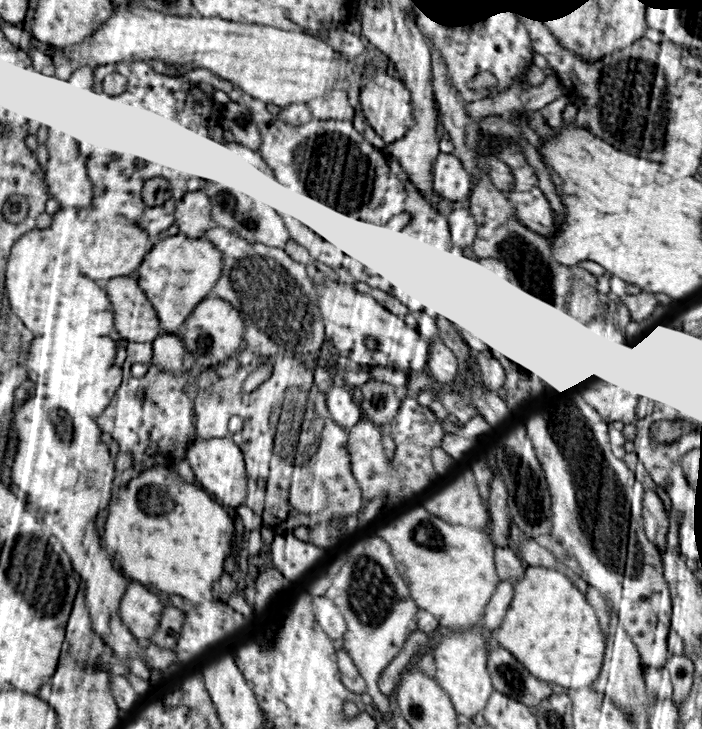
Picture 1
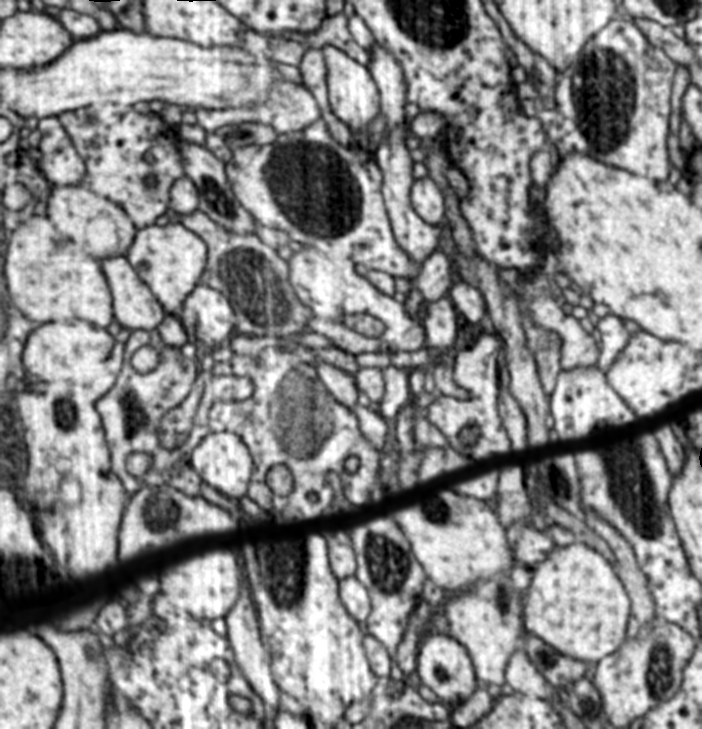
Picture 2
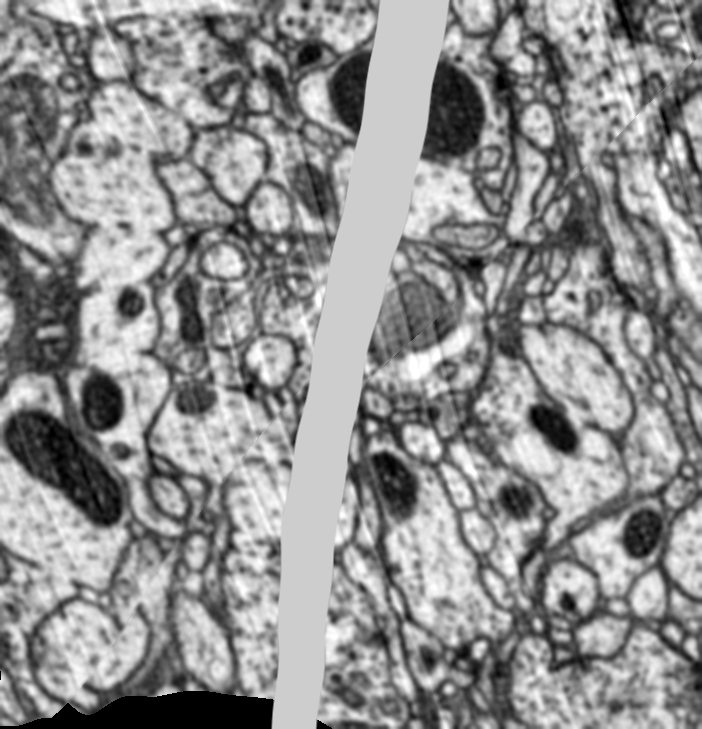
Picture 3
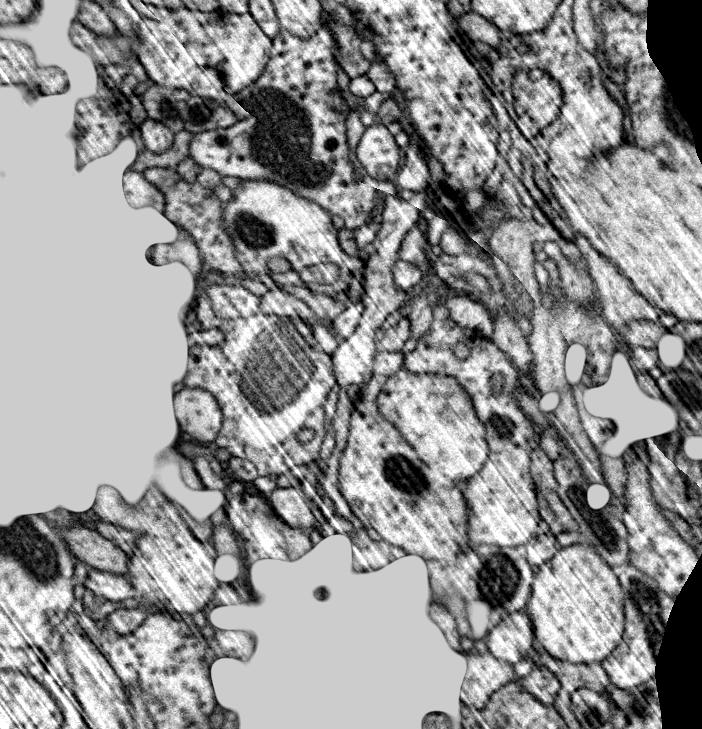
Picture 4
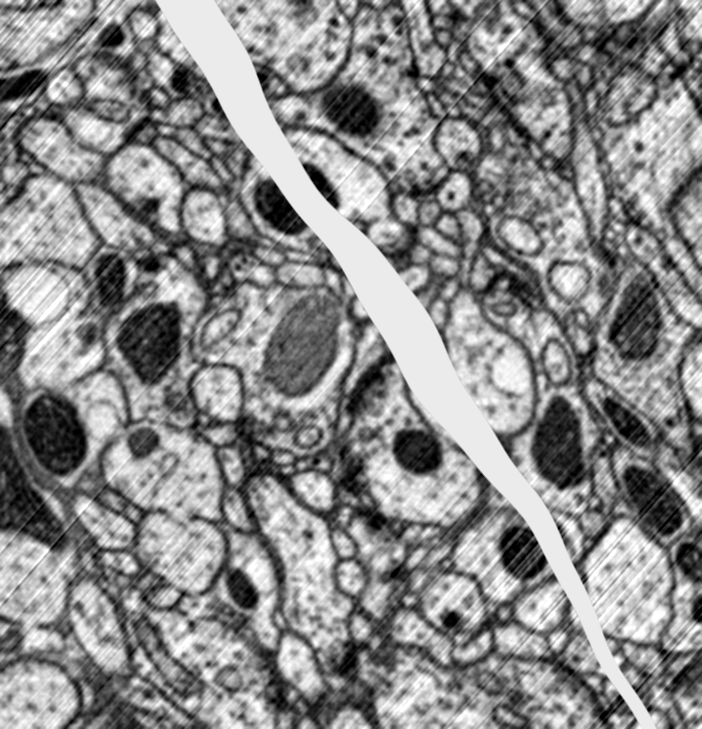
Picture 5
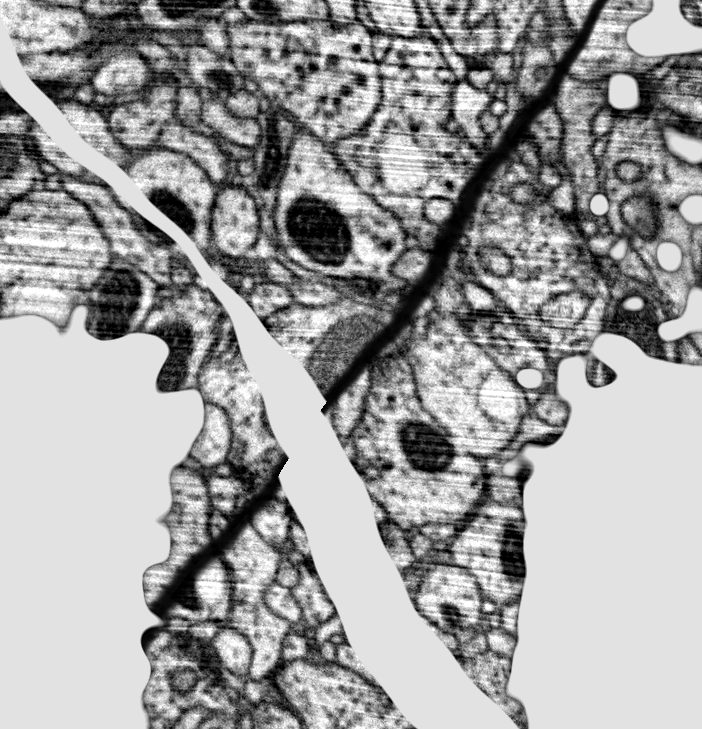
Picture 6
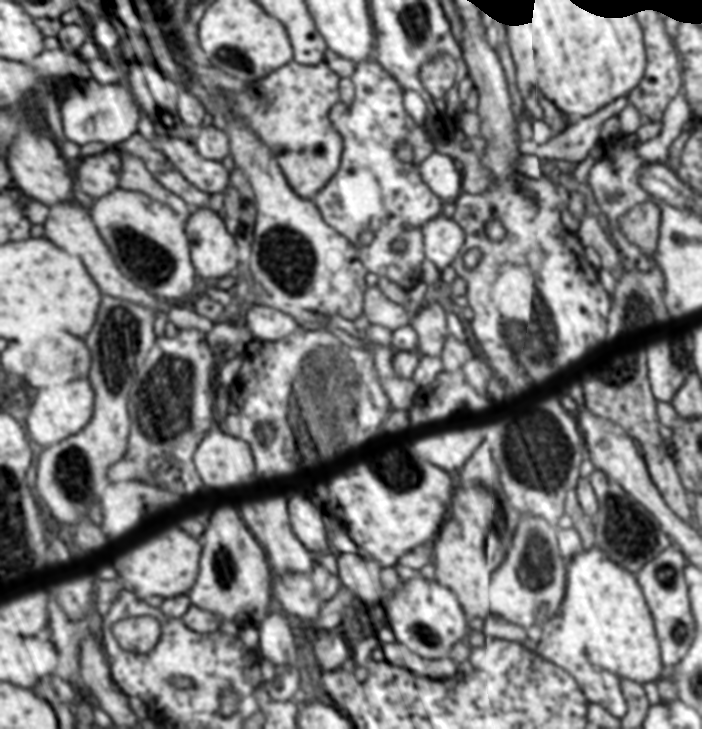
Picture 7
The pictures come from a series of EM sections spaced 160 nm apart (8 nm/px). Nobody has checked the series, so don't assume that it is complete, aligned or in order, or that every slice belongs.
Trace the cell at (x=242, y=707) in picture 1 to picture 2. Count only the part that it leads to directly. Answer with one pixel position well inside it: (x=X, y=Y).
(x=251, y=655)

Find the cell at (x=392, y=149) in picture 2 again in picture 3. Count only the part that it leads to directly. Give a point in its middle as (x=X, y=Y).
(x=532, y=168)

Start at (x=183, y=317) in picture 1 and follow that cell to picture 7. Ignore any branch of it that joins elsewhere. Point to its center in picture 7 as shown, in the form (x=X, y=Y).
(x=151, y=242)

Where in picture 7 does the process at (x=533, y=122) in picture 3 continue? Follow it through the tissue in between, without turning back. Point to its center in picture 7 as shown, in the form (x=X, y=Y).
(x=442, y=238)

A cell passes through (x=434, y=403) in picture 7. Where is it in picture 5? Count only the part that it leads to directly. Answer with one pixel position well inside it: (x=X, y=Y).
(x=494, y=375)

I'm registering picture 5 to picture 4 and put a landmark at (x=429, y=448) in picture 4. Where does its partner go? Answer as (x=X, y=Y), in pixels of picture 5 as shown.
(x=492, y=416)

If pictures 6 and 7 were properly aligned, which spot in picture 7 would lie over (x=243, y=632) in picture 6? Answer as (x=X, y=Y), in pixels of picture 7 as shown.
(x=294, y=645)

